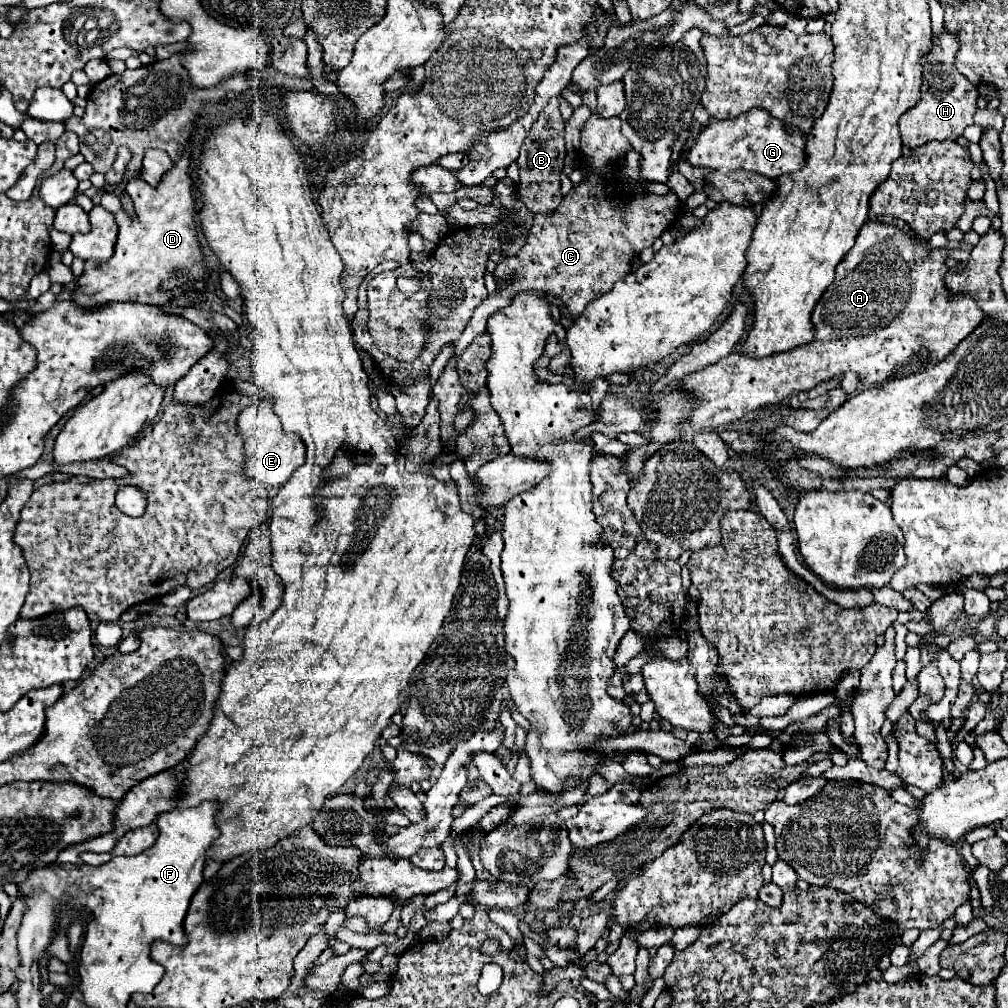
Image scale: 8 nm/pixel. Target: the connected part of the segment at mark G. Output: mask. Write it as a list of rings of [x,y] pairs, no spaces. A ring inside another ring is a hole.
[[[750,109],[742,117],[730,121],[714,121],[704,127],[696,143],[688,149],[686,161],[692,167],[702,167],[708,171],[754,171],[770,179],[778,179],[782,173],[792,173],[804,167],[804,147],[806,137],[798,131],[794,135],[786,133],[782,121],[770,117],[764,109]]]

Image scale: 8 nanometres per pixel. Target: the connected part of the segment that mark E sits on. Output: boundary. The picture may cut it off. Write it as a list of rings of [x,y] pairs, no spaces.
[[[268,397],[260,399],[256,405],[244,409],[238,417],[238,431],[246,441],[246,475],[254,477],[256,481],[268,485],[268,487],[280,487],[284,485],[292,473],[304,463],[304,445],[302,439],[296,437],[296,433],[282,433],[282,427],[278,425],[278,417],[274,417],[272,401]]]

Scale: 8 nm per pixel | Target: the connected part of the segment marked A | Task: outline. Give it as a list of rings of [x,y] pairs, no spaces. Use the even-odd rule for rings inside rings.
[[[868,221],[860,229],[854,247],[836,267],[834,283],[824,291],[814,307],[814,341],[786,353],[772,353],[770,357],[762,359],[750,357],[744,351],[732,351],[722,361],[688,375],[686,381],[680,381],[684,389],[700,399],[700,405],[690,415],[694,431],[714,431],[716,427],[738,421],[748,411],[754,411],[762,405],[778,403],[792,393],[808,391],[820,381],[842,375],[846,371],[858,373],[864,385],[872,385],[890,377],[896,369],[916,365],[914,357],[922,347],[930,349],[930,357],[934,361],[944,359],[946,353],[950,353],[964,337],[970,335],[972,329],[976,329],[988,317],[986,313],[982,313],[982,309],[978,309],[978,301],[974,301],[974,297],[966,297],[966,293],[948,293],[948,287],[944,283],[944,277],[950,271],[946,265],[948,253],[950,249],[932,249],[928,247],[928,241],[922,241],[922,237],[910,237],[910,233],[894,229],[894,225]]]

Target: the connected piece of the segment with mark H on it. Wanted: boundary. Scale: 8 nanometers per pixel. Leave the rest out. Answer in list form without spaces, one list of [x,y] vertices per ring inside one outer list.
[[[942,29],[932,41],[930,53],[922,57],[922,91],[918,103],[900,117],[902,143],[910,149],[926,145],[930,141],[956,141],[968,125],[974,123],[978,87],[966,81],[954,67],[958,53],[958,37],[950,29]]]

